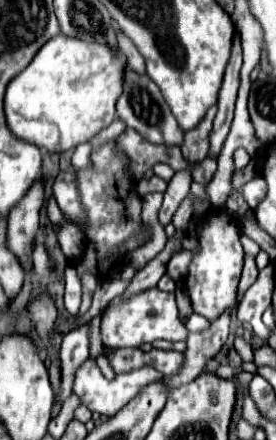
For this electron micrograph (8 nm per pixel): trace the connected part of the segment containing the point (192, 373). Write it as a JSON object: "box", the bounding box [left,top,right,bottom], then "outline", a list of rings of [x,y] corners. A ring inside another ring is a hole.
{"box":[163,313,229,389],"outline":[[[223,313],[217,321],[211,323],[211,329],[205,333],[189,333],[187,349],[183,351],[183,357],[187,357],[187,365],[179,369],[175,377],[163,377],[163,383],[167,389],[177,389],[189,381],[193,381],[199,373],[203,373],[205,363],[213,359],[221,347],[225,345],[229,335],[229,313]]]}

